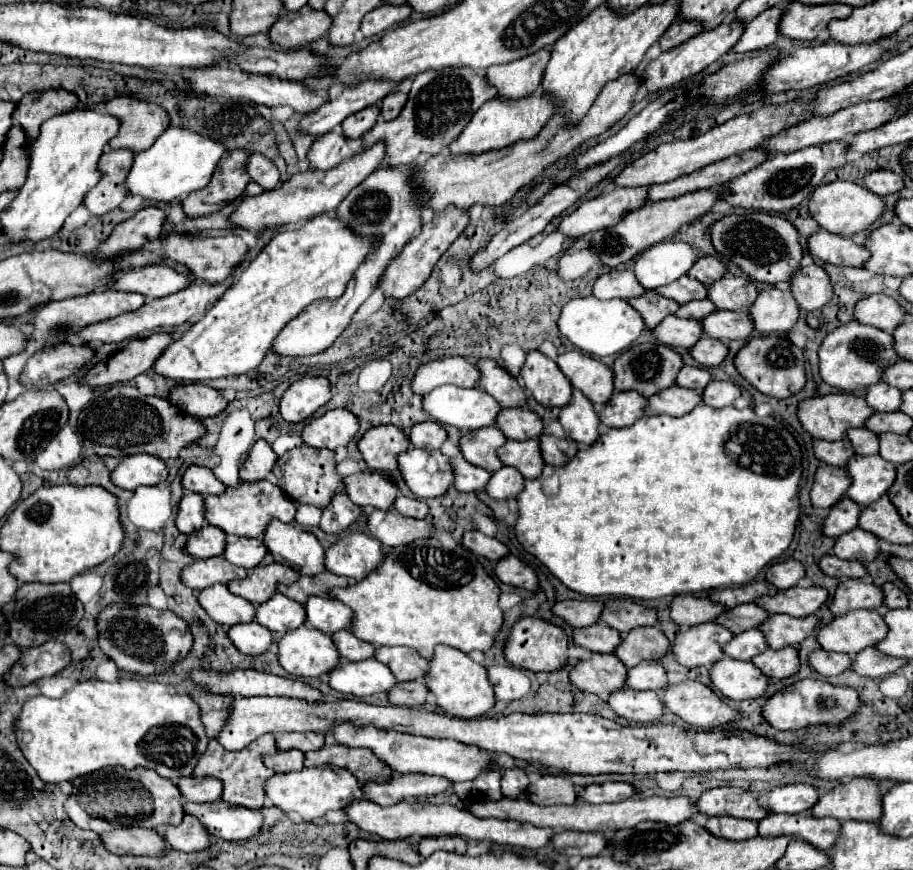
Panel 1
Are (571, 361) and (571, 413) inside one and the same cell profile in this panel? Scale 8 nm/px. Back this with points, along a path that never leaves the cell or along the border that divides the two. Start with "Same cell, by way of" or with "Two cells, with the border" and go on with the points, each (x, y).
Two cells, with the border (573, 389), (580, 390), (580, 392), (583, 392), (584, 396), (588, 398), (588, 400), (590, 400), (590, 402), (592, 402), (592, 404), (597, 407)

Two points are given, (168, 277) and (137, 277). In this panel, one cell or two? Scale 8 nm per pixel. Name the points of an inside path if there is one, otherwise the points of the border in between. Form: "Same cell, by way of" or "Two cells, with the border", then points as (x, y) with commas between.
Same cell, by way of (163, 284)

